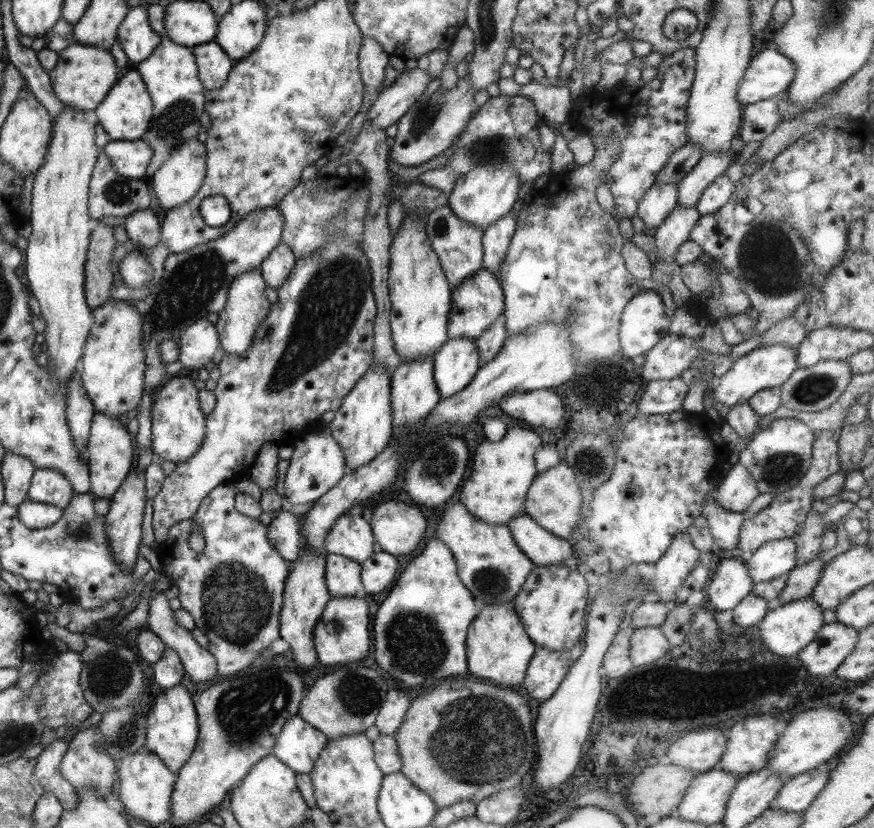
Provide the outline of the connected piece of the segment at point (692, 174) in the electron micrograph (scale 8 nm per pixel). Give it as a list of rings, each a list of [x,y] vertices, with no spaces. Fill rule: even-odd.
[[[731,153],[705,154],[693,165],[693,168],[676,185],[677,205],[695,207],[707,185],[725,172]]]

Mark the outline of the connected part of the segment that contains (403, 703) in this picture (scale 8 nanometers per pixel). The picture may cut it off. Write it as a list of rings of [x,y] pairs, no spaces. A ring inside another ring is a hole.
[[[400,686],[389,688],[374,722],[378,734],[393,737],[401,726],[409,705],[410,702]]]

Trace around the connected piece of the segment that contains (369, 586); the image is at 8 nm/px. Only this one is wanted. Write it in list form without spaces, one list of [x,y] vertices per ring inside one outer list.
[[[374,552],[360,564],[362,594],[377,594],[389,586],[397,574],[395,558],[386,552]]]

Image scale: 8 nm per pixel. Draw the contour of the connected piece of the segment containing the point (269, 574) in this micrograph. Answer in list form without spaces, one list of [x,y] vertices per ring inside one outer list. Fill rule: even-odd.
[[[233,481],[210,490],[191,518],[169,527],[165,540],[158,543],[155,550],[162,574],[169,578],[171,586],[178,588],[180,608],[192,616],[194,628],[198,628],[207,637],[207,652],[216,660],[216,674],[228,679],[250,671],[251,660],[260,656],[265,648],[280,643],[279,615],[285,579],[288,577],[285,561],[271,548],[266,538],[266,527],[257,518],[243,516],[234,508],[236,493]],[[193,526],[197,526],[203,536],[204,547],[201,553],[195,553],[187,544]]]

